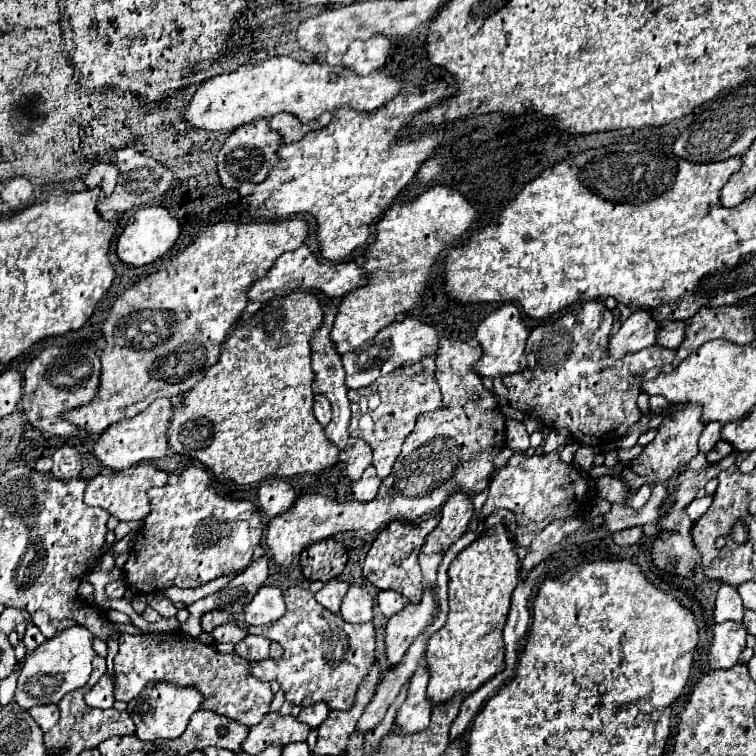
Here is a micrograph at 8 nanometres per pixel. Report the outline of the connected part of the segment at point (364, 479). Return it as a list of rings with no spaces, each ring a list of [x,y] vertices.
[[[369,466],[363,472],[363,476],[353,482],[353,488],[351,490],[353,490],[355,500],[359,500],[359,502],[371,502],[371,500],[375,500],[377,490],[379,490],[379,484],[381,484],[381,480],[377,478],[375,468]]]

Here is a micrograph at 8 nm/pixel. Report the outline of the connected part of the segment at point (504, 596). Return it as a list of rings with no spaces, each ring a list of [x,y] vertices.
[[[503,524],[489,528],[483,532],[473,544],[469,544],[449,566],[449,616],[443,628],[439,628],[427,646],[427,670],[431,674],[429,686],[427,686],[427,698],[431,704],[443,704],[451,700],[457,692],[471,694],[479,686],[483,686],[487,680],[491,680],[495,674],[503,672],[505,668],[505,644],[503,644],[503,626],[509,612],[511,594],[517,586],[517,572],[521,568],[519,558],[513,550],[515,540],[509,538],[507,528]]]

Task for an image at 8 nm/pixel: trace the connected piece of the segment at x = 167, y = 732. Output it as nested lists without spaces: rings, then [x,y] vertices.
[[[153,686],[143,690],[143,694],[139,694],[139,698],[133,698],[127,706],[129,716],[135,722],[135,736],[143,742],[153,742],[153,740],[171,740],[171,738],[179,738],[187,724],[189,718],[195,710],[199,710],[199,702],[203,702],[203,694],[199,694],[199,690],[179,690],[179,686]]]

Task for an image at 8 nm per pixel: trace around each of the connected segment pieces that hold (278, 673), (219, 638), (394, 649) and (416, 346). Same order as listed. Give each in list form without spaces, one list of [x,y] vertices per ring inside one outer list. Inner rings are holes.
[[[291,586],[285,590],[283,594],[285,604],[287,604],[287,612],[283,618],[279,618],[277,622],[265,624],[265,626],[251,626],[249,632],[251,634],[261,634],[269,640],[277,640],[283,644],[283,656],[279,660],[267,660],[267,666],[259,666],[259,662],[251,664],[251,672],[263,682],[263,678],[267,678],[267,682],[277,680],[281,684],[281,690],[285,692],[285,698],[289,702],[293,702],[295,706],[311,706],[315,702],[323,702],[333,708],[333,710],[347,710],[347,706],[351,706],[351,702],[355,700],[355,692],[359,682],[365,678],[373,656],[376,650],[376,633],[371,622],[367,624],[349,624],[345,622],[339,614],[333,614],[329,610],[323,610],[323,606],[319,606],[319,602],[315,600],[313,592],[303,590],[301,586]]]
[[[233,622],[215,628],[211,634],[213,634],[215,642],[229,642],[229,644],[237,644],[247,636],[247,632],[243,628],[239,628],[237,624],[233,624]]]
[[[431,590],[423,592],[423,600],[415,604],[407,604],[399,614],[391,616],[385,626],[385,656],[391,666],[399,664],[415,640],[433,620],[435,600]]]
[[[417,318],[397,320],[397,322],[389,324],[389,326],[385,326],[383,330],[379,330],[375,338],[367,340],[357,350],[345,352],[341,356],[343,368],[345,368],[345,386],[347,388],[363,388],[363,386],[369,386],[379,376],[385,376],[385,374],[397,370],[405,362],[417,362],[419,358],[423,358],[427,354],[435,356],[437,340],[439,340],[439,336],[437,336],[437,332],[435,332],[433,326],[423,324]]]

